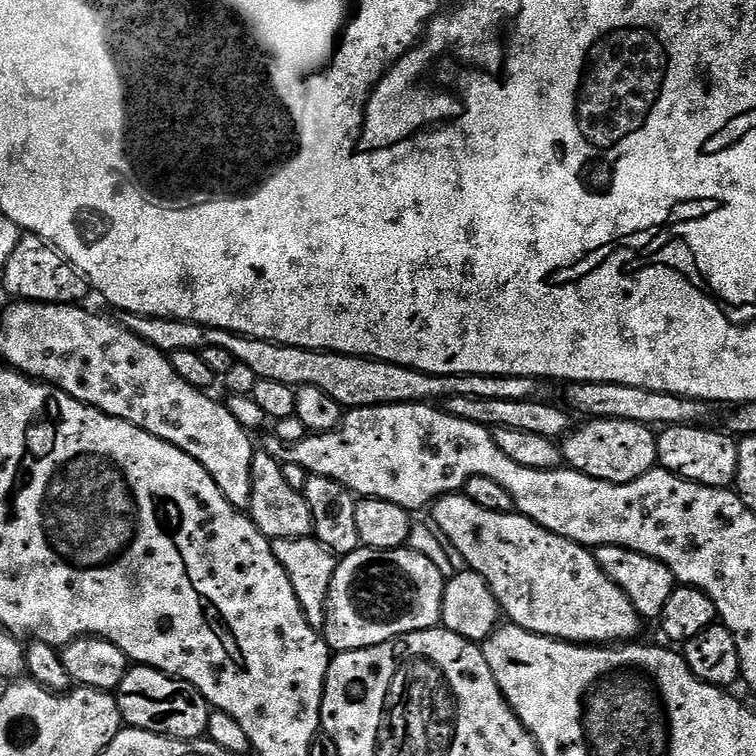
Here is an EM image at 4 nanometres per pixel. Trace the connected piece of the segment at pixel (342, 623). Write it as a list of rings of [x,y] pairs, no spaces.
[[[362,546],[358,551],[343,557],[336,565],[326,602],[322,629],[324,640],[333,653],[353,652],[370,646],[378,646],[382,642],[405,636],[411,632],[435,628],[441,623],[445,583],[445,573],[440,572],[438,566],[430,562],[430,558],[413,552],[407,546],[390,550]]]

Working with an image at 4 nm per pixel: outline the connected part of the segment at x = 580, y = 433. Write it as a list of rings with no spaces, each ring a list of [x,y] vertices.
[[[597,420],[573,427],[562,440],[562,460],[575,472],[611,484],[629,484],[657,467],[657,433],[649,425],[625,420]]]

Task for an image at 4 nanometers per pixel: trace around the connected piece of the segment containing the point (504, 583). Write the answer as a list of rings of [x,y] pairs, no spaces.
[[[453,494],[442,496],[431,505],[431,523],[441,537],[454,549],[455,555],[465,560],[467,567],[477,572],[490,586],[503,615],[519,628],[549,636],[555,640],[568,640],[572,644],[589,646],[611,646],[617,642],[628,642],[640,632],[641,616],[630,598],[598,566],[595,555],[585,545],[562,538],[541,524],[515,511],[495,512],[478,506],[468,496]]]

